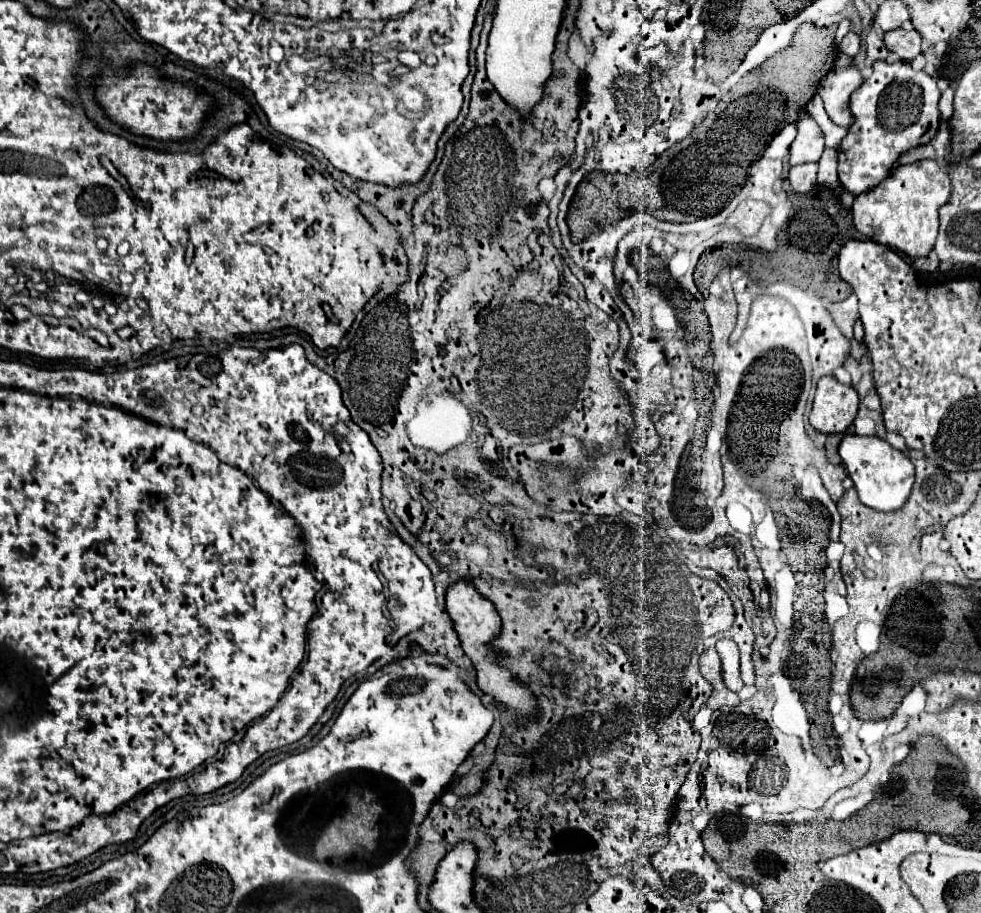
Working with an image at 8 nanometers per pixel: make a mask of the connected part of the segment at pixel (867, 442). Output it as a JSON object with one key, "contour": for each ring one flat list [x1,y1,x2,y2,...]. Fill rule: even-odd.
{"contour":[[847,434,843,438,843,442,839,444,839,456,849,478,855,484,855,490,859,492,859,500,865,506,879,512,895,512,907,502,915,482,915,466,909,456,891,448,885,440,877,436,857,434]]}

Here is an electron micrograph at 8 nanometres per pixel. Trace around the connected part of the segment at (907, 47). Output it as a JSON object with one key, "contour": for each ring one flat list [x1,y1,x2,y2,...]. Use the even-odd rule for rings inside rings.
{"contour":[[891,30,883,36,889,52,897,54,899,60,911,62,917,54,921,54,921,36,915,30]]}

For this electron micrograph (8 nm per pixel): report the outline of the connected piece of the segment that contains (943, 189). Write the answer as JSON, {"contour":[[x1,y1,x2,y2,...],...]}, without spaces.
{"contour":[[921,160,915,164,903,164,891,174,891,178,881,182,877,190,855,198,853,222,869,240,897,248,909,258,925,258,933,250,939,230,939,208,949,200,949,194,949,176,937,162]]}

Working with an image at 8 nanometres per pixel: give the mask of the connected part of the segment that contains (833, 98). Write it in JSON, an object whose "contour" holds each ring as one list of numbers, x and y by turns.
{"contour":[[855,66,849,68,833,68,821,80,819,96,823,98,825,110,829,118,843,128,849,128,853,118,849,114,849,98,863,82,863,76]]}

